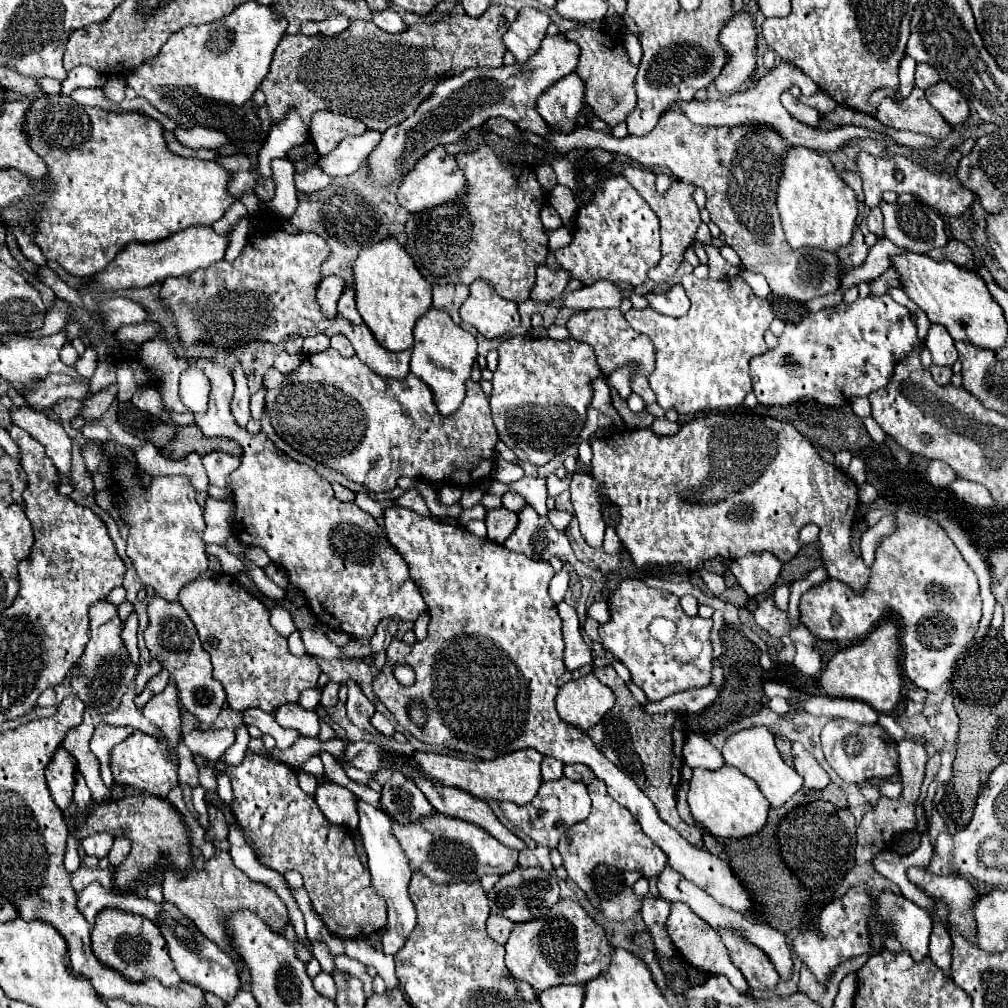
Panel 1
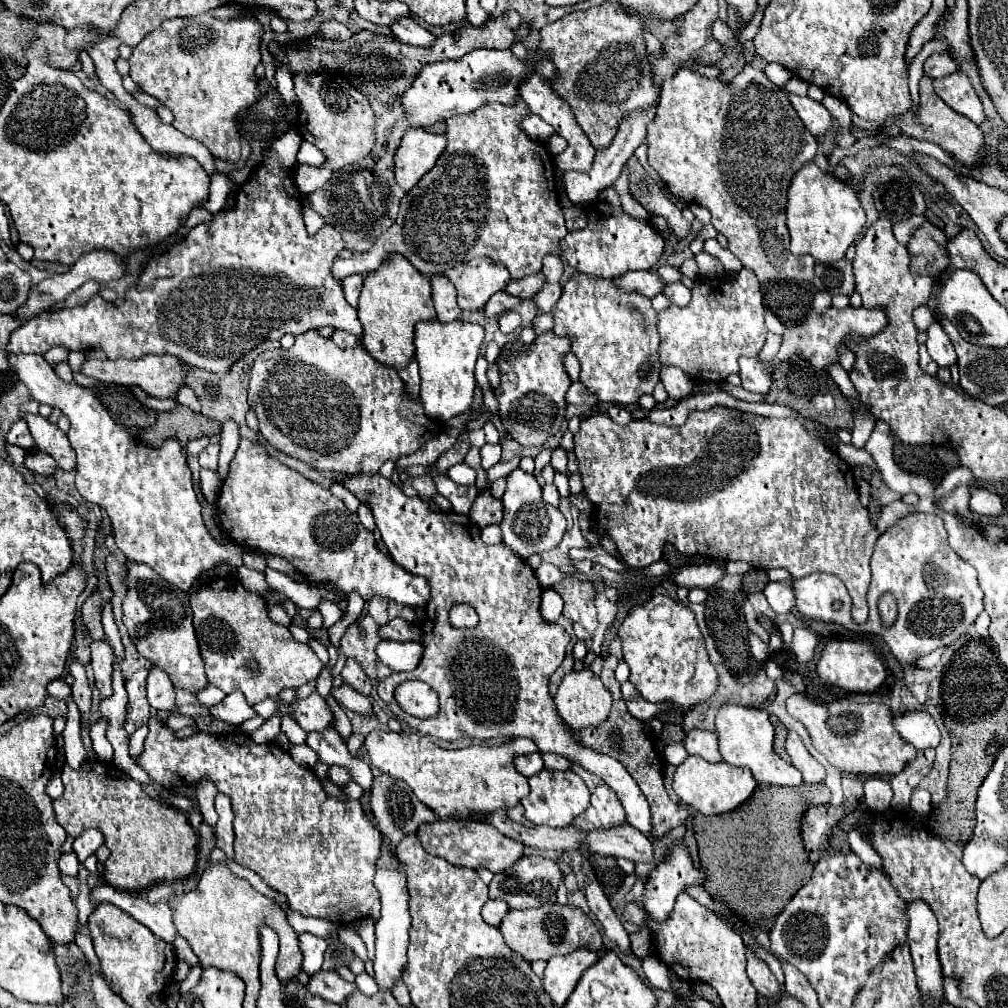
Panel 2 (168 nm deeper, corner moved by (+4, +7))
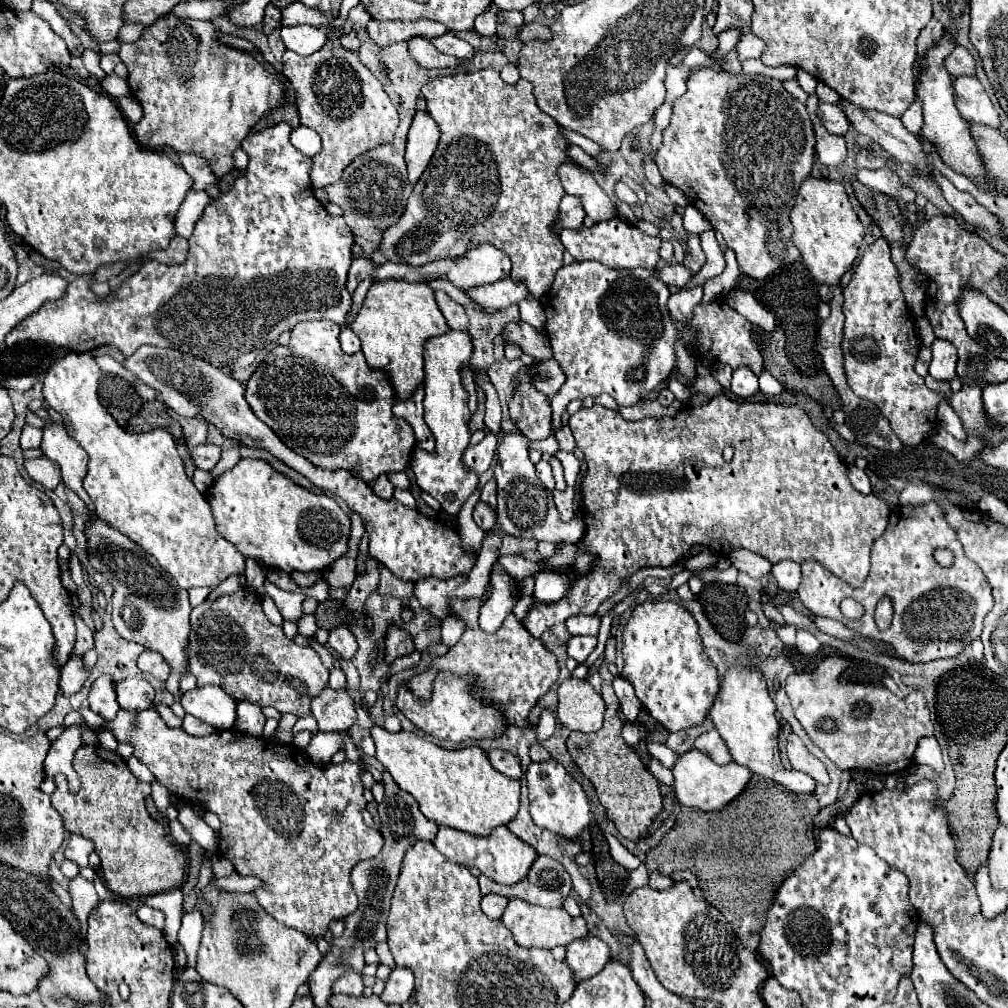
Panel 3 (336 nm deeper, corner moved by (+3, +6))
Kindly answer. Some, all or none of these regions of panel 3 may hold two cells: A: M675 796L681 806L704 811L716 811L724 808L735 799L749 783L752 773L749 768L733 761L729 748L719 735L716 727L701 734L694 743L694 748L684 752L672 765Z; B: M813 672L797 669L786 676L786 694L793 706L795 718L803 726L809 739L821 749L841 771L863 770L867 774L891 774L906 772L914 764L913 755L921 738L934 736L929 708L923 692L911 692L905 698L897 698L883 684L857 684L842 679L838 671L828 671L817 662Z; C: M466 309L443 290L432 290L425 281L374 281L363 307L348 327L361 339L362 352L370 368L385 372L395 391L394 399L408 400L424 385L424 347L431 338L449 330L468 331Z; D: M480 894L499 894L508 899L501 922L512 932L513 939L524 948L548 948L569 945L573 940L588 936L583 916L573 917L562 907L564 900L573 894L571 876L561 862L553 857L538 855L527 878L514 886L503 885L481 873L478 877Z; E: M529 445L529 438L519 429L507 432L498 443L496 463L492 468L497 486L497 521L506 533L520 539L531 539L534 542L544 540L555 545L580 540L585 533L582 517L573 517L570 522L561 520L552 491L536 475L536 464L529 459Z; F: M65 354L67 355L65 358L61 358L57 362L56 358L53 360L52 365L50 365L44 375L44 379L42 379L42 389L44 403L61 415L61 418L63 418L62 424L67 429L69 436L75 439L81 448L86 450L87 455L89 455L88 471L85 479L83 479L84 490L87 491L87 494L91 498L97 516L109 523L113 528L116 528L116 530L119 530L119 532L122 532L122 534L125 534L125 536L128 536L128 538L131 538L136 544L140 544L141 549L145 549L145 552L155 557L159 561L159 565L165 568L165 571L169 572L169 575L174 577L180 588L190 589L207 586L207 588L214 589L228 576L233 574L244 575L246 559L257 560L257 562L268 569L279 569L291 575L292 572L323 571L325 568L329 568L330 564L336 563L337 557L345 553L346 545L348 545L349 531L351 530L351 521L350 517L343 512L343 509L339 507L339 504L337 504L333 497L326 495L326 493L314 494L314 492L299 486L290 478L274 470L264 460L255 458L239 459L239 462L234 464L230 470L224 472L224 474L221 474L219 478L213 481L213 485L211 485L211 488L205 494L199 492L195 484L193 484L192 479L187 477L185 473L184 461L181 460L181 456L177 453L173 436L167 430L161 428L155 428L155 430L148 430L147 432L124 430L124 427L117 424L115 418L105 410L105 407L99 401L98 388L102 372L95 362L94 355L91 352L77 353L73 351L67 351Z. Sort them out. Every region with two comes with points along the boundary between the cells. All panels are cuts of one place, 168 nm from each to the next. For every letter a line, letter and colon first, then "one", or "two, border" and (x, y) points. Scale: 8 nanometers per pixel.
A: two, border (694, 748), (719, 764), (732, 761)
B: one
C: two, border (434, 291), (434, 300), (450, 329)
D: two, border (508, 899), (510, 897), (520, 897), (530, 903), (547, 907), (561, 907)
E: one
F: two, border (205, 494), (213, 516), (214, 529), (246, 558)

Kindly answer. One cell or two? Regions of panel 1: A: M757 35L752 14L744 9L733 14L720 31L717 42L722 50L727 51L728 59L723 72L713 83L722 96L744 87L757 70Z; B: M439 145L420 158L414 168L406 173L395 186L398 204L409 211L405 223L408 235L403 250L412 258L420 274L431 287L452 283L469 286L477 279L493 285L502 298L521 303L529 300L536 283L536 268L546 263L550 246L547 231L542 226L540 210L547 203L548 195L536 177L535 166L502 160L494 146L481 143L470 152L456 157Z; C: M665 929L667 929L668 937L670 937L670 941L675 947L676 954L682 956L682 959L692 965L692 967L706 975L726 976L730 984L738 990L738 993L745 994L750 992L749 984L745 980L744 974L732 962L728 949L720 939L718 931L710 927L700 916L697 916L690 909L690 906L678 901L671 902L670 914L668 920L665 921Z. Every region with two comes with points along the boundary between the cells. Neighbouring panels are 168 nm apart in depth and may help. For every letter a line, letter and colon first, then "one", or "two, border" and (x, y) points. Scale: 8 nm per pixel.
A: one
B: two, border (455, 157), (465, 180), (462, 192), (444, 204), (409, 213)
C: one

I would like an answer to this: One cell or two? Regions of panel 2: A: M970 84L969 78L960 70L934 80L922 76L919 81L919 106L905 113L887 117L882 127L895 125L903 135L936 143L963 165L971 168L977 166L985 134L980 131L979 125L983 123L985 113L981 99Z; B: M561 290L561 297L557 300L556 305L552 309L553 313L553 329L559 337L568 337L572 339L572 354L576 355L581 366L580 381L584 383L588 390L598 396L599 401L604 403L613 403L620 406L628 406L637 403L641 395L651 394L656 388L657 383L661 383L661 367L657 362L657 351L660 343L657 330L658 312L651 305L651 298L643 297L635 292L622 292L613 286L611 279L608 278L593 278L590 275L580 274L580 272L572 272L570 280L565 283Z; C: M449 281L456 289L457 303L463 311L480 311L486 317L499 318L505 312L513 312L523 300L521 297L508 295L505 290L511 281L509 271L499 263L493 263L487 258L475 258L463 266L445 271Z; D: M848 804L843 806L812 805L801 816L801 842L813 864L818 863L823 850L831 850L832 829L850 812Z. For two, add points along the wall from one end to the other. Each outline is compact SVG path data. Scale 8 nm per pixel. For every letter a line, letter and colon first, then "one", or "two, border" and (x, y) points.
A: two, border (933, 80), (933, 91), (951, 108), (967, 116), (978, 125)
B: one
C: two, border (504, 291), (498, 290), (485, 303), (483, 311)
D: one

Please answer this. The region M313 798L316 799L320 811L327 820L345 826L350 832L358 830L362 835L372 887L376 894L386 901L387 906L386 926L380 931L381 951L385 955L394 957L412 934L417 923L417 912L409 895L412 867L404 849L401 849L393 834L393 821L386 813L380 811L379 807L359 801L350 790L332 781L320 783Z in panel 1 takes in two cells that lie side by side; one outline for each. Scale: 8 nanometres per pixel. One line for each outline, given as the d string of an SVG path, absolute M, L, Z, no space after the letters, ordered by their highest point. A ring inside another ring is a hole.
M335 782L320 783L313 798L324 817L333 824L345 826L350 832L355 832L359 826L359 798L350 790Z
M364 801L357 802L359 826L357 830L362 835L367 854L367 869L371 876L372 887L376 894L386 901L387 922L385 929L380 931L381 951L394 957L404 946L417 923L417 912L409 895L409 884L412 867L404 849L401 849L392 830L392 820L388 815Z

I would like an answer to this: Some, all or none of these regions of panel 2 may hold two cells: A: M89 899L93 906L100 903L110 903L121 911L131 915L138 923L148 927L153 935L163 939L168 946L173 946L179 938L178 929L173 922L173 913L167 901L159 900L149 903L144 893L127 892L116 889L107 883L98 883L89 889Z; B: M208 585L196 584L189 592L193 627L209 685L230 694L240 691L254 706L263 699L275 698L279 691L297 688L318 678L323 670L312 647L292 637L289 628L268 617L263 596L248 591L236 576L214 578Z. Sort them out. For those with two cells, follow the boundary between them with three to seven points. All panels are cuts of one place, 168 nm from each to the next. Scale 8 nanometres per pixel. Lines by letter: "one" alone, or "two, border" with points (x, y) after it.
A: one
B: one

